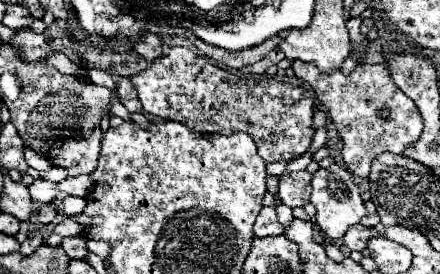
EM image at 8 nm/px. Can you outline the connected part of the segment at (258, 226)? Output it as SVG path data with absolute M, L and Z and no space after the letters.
M264 206L254 222L254 236L274 236L274 234L284 234L284 228L278 224L274 208Z

